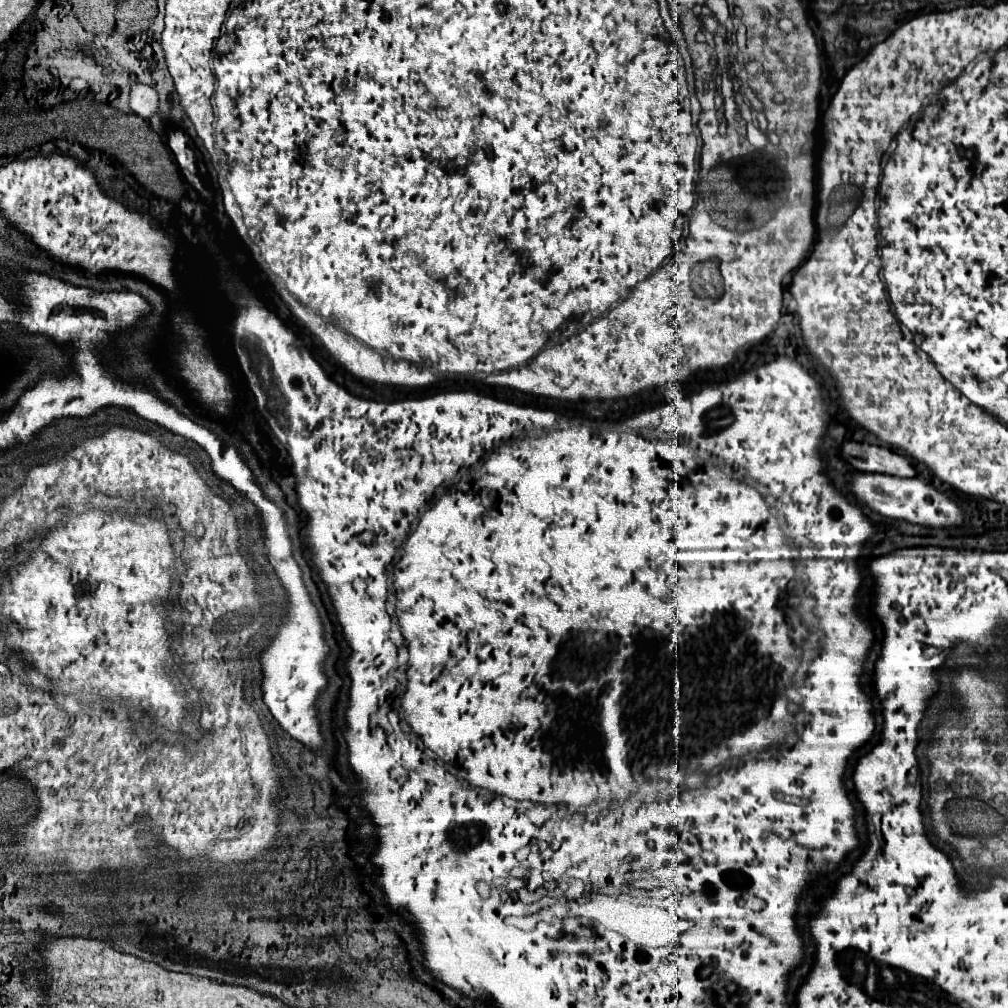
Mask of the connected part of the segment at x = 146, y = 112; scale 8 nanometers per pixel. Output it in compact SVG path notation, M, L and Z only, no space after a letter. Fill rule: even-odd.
M133 84L133 86L131 86L129 106L131 106L139 116L143 116L145 120L149 120L149 118L153 118L153 116L159 114L159 96L157 96L157 92L155 92L151 86Z

